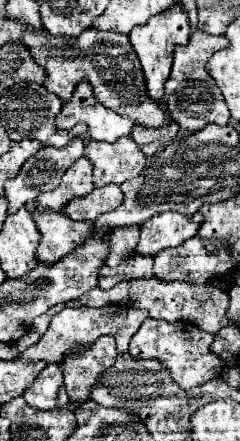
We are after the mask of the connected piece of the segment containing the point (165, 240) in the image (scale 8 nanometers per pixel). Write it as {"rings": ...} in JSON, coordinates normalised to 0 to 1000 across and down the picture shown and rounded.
{"rings":[[[729,478],[663,483],[588,510],[588,542],[571,569],[588,578],[646,583],[671,565],[746,560],[763,546],[813,537],[838,506],[838,483],[813,483],[796,492]]]}

